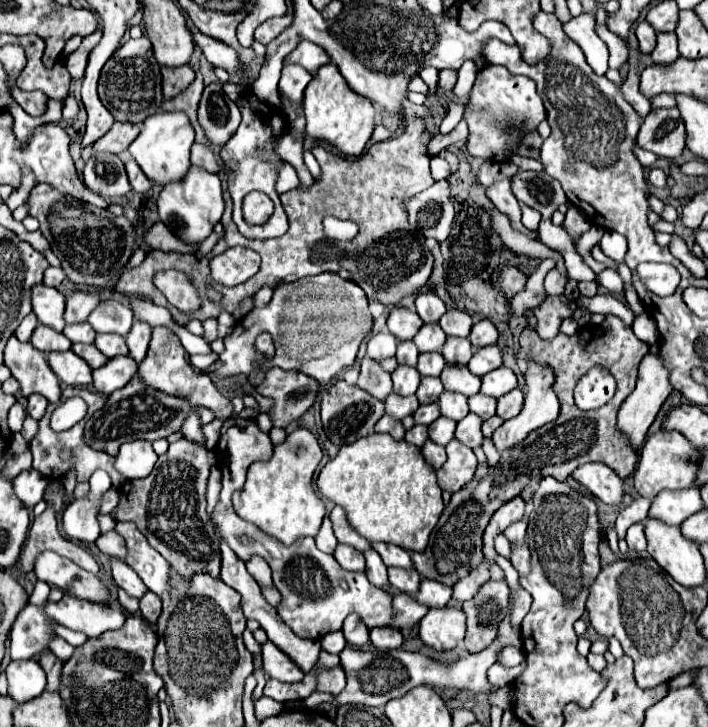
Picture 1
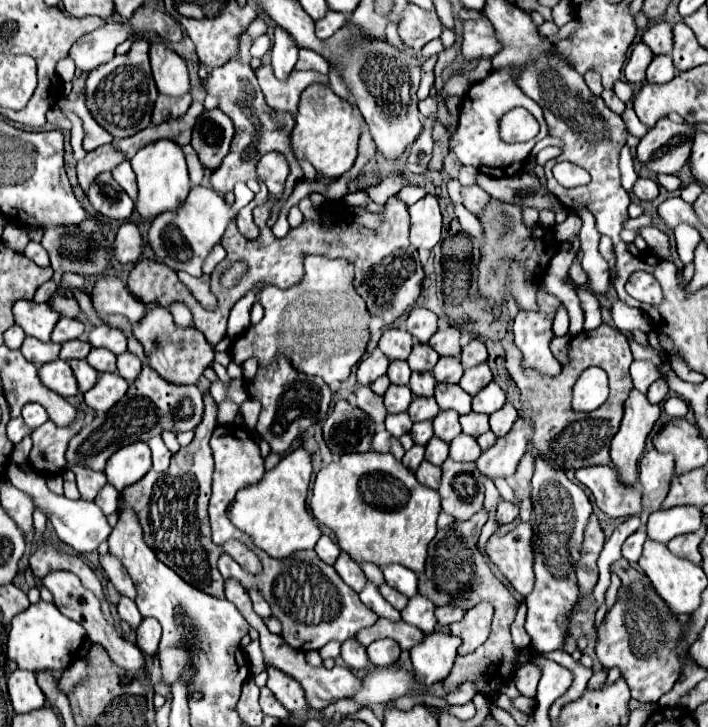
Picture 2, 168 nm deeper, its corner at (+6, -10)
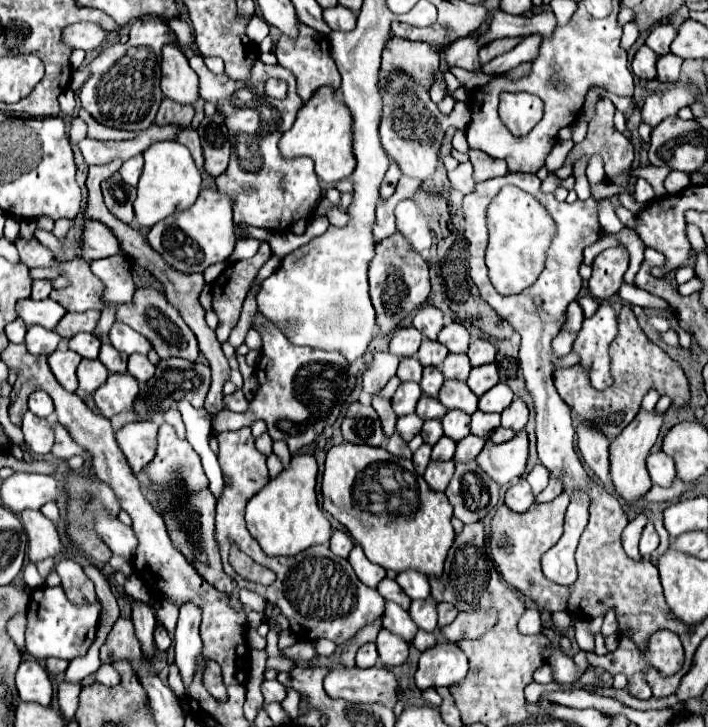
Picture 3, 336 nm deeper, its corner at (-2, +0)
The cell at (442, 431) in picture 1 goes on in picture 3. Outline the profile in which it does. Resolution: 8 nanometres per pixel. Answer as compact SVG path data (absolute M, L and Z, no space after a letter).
M442 436L436 446L432 446L432 460L452 460L456 450L456 442Z

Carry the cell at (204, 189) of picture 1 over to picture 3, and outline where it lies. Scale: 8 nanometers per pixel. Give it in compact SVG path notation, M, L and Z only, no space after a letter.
M204 188L198 200L188 210L174 214L164 222L158 222L148 232L148 244L166 260L168 266L184 274L204 272L208 266L228 260L236 246L232 200L220 194L216 188Z

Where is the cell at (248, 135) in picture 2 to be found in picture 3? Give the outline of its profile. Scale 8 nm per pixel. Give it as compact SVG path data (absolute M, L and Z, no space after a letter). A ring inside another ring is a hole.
M200 54L190 58L190 66L200 76L200 98L206 102L214 102L216 110L224 116L228 134L232 134L230 166L222 176L216 178L216 188L218 192L224 192L226 196L234 200L234 222L236 224L244 222L244 224L274 230L274 232L288 232L292 224L296 224L298 220L310 220L308 216L312 216L314 206L322 198L322 188L316 178L314 162L312 158L306 156L286 162L280 158L280 150L278 150L280 136L294 124L296 112L304 104L302 98L296 94L294 74L282 66L266 66L264 62L256 60L250 82L242 86L242 82L232 82L226 74L220 74L220 76L212 74L206 68L204 58ZM268 78L282 78L288 82L286 100L272 100L264 94L264 82ZM242 88L248 88L260 104L268 104L270 108L274 108L276 118L262 120L258 106L234 104L234 96ZM244 186L250 186L250 190L246 192Z

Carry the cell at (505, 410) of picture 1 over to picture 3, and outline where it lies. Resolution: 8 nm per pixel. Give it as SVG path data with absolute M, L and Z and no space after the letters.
M514 398L514 402L502 412L502 426L510 428L514 432L520 432L520 430L524 430L526 422L528 422L528 408L526 408L524 400Z

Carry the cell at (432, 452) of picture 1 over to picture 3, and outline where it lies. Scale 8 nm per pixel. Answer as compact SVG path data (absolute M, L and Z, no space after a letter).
M430 462L424 474L424 480L432 490L444 492L454 474L454 462Z

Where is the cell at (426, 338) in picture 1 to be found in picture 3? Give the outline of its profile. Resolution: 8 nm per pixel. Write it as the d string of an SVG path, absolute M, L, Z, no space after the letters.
M424 338L422 346L420 346L418 354L416 354L416 358L418 358L418 362L422 366L436 366L436 368L442 366L446 356L448 356L448 350L444 346L440 346L440 342L432 342L428 338Z

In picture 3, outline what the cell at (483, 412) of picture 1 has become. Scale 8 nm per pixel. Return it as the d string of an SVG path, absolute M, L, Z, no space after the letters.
M476 410L472 414L472 422L470 422L470 428L472 428L472 434L474 436L480 436L480 438L488 438L492 430L496 430L500 426L500 414L484 414L480 410Z

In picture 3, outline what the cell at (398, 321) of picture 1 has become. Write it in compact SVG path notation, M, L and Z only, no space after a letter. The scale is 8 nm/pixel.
M400 328L394 332L390 340L390 352L398 358L412 358L416 356L422 342L422 334L416 328Z

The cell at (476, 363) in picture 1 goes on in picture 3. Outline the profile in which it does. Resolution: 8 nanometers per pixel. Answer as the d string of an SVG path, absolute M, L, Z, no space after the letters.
M496 364L472 368L470 378L468 378L468 386L470 386L470 390L474 394L482 396L484 392L488 392L490 388L494 388L496 384L498 384L498 368L496 368Z

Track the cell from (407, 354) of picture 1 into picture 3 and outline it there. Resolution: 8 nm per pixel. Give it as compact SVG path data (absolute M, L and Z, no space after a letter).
M404 358L398 366L398 378L400 382L420 382L422 378L422 366L416 358Z

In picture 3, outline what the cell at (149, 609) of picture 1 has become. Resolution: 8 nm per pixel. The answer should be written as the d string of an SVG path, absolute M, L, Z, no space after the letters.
M158 626L158 628L156 628L154 642L156 642L156 648L158 648L160 652L166 652L166 650L170 648L172 640L170 640L170 636L168 636L168 632L166 632L166 628L164 628L164 626Z

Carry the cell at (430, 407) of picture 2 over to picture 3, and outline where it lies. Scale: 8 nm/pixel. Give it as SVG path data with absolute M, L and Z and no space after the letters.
M420 398L418 400L418 406L416 406L416 414L422 418L422 420L430 420L430 418L444 418L448 410L444 406L440 406L440 400L438 398Z

